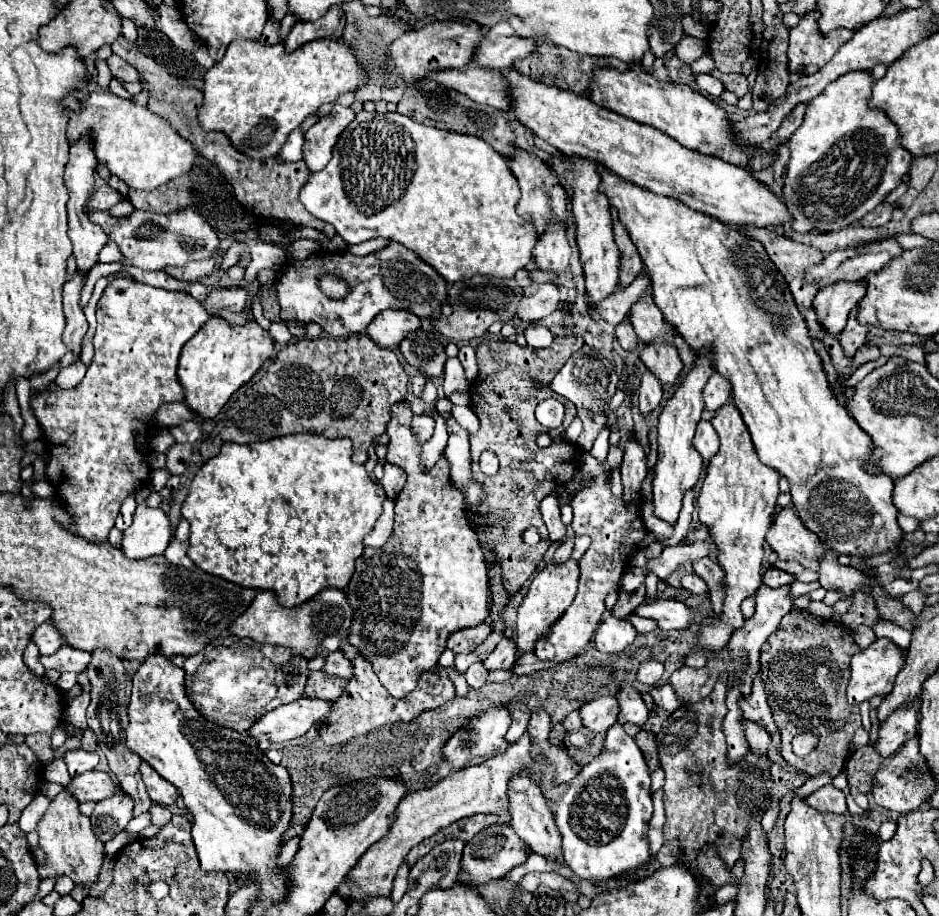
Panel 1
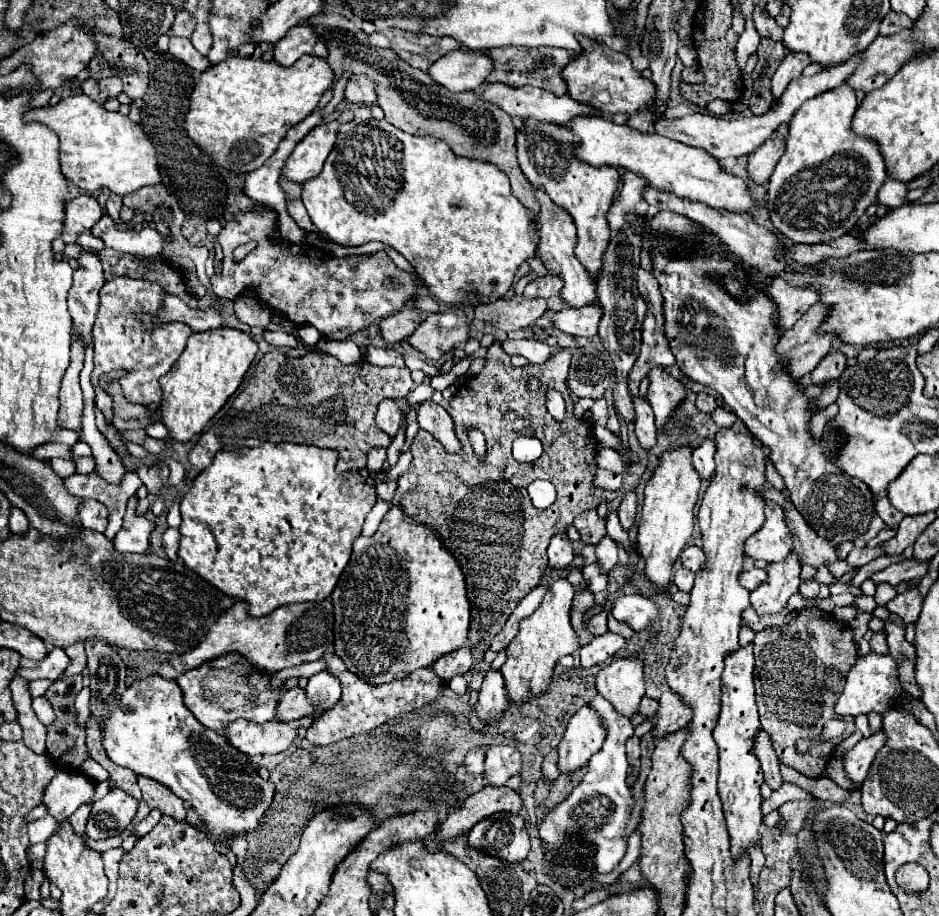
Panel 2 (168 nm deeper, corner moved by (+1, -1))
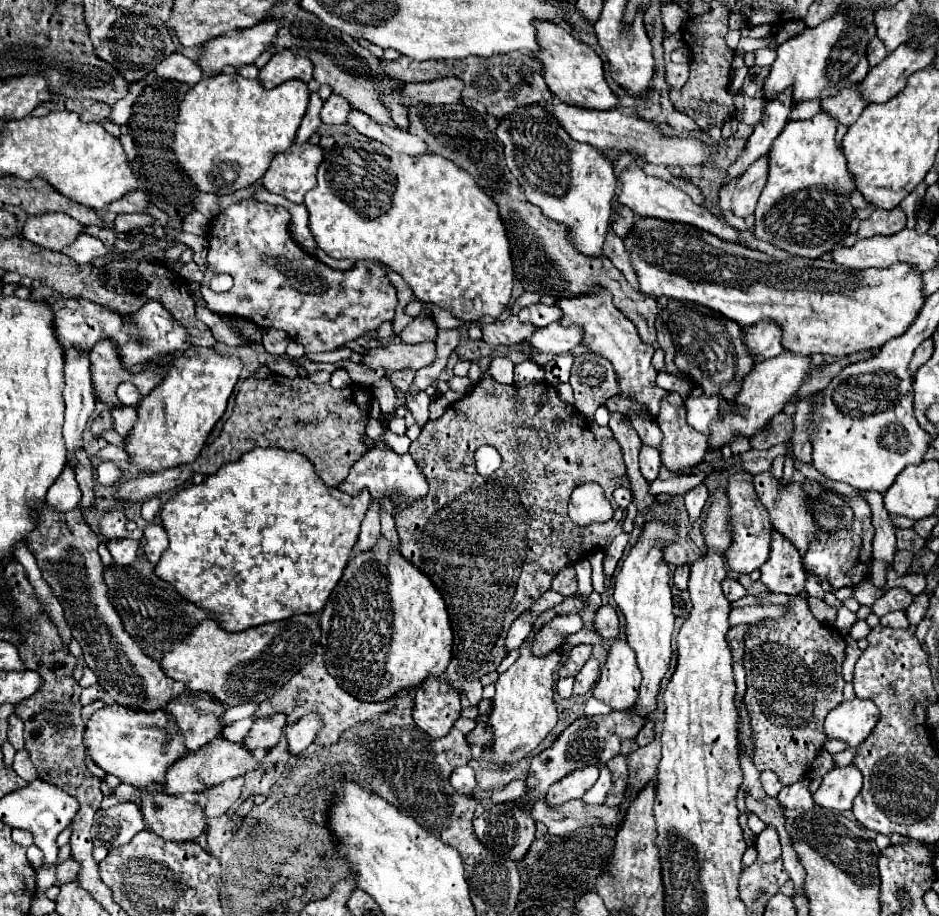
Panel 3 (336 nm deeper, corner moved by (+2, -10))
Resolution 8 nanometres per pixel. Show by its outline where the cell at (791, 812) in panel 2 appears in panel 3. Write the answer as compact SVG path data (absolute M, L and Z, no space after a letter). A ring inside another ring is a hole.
M766 826L758 834L756 848L758 848L758 860L762 860L762 862L772 862L782 854L782 846L780 846L778 832L774 826Z

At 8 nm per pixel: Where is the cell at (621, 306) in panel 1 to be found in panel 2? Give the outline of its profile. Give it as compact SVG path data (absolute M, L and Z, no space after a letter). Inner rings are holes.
M587 305L579 309L561 309L561 313L555 313L551 321L565 335L577 339L585 339L585 337L591 339L597 335L601 315L603 311L599 305Z

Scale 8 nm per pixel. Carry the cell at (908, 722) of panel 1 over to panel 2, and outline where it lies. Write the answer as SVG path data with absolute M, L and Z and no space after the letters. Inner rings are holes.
M879 731L879 733L871 735L871 737L861 739L861 741L843 757L843 763L845 763L845 765L843 765L843 767L845 767L843 771L847 773L847 779L851 779L851 783L853 783L853 787L849 789L849 793L857 791L857 789L861 787L861 783L865 781L867 771L869 771L873 759L875 759L875 755L877 755L877 751L883 747L883 743L885 743L885 735L883 735L883 731Z

